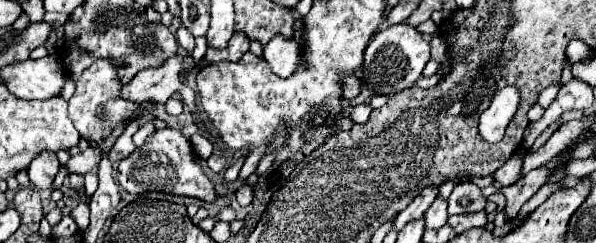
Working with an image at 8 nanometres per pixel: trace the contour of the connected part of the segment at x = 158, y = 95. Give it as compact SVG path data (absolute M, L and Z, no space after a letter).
M181 56L171 58L165 68L147 68L139 72L129 84L123 86L123 98L135 100L137 104L145 100L153 100L155 104L165 104L175 92L181 94L182 100L190 109L194 123L203 131L207 131L202 120L195 111L195 91L179 80Z

